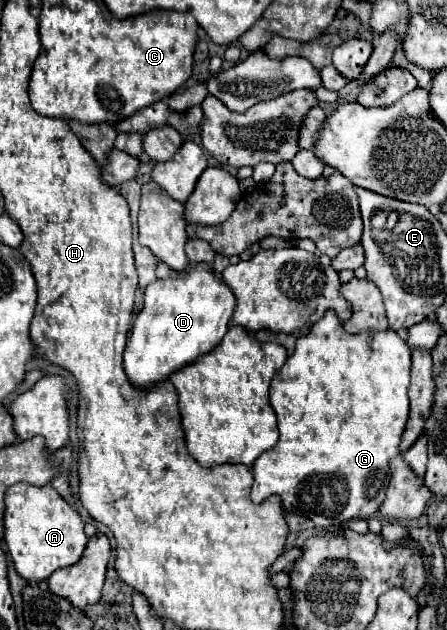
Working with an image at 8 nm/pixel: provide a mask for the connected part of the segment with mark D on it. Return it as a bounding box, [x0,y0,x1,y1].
[125,264,235,388]

